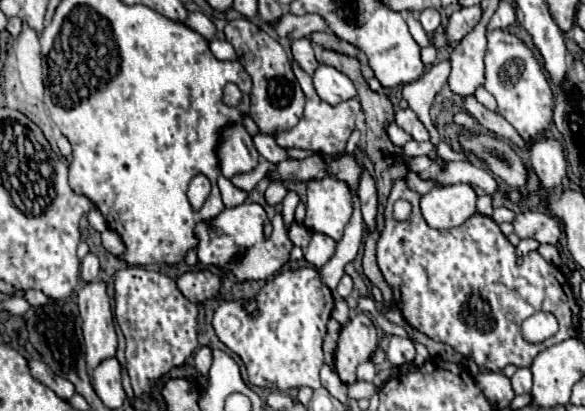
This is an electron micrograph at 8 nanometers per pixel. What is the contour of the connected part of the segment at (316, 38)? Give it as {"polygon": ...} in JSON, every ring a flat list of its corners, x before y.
{"polygon":[[313,32,313,34,311,34,311,40,313,40,313,42,317,42,319,46,327,48,327,50,335,50,335,52,341,52,341,54,347,54,347,56,357,58,357,60,361,62,363,76,365,76,367,80,369,80,369,78,373,78,373,70,371,70,371,68,369,68,369,64,367,64,367,56,365,56,359,48,355,48,355,46,351,46,349,42,345,42,345,40,337,38,333,32]]}

